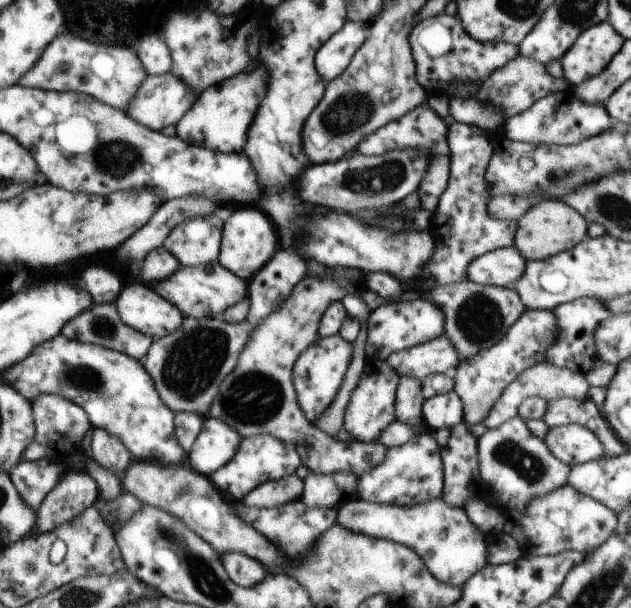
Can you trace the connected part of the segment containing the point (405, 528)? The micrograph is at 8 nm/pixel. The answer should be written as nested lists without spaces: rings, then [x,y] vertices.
[[[441,497],[423,502],[417,506],[387,506],[387,504],[371,504],[365,500],[353,500],[339,510],[339,518],[343,526],[349,526],[353,532],[361,532],[373,538],[380,538],[402,544],[415,550],[429,572],[439,582],[462,587],[475,573],[479,572],[487,560],[487,540],[485,534],[473,526],[464,508],[453,508]]]

